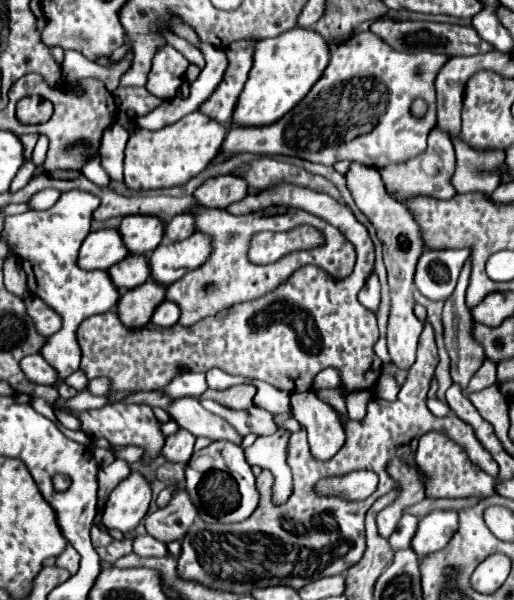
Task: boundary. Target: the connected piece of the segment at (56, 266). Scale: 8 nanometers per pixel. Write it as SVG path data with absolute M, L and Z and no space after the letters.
M69 190L63 192L59 202L43 212L25 212L19 216L5 218L5 230L1 234L9 246L15 246L17 256L23 262L23 270L27 270L27 288L35 296L41 296L45 304L49 304L55 312L63 318L63 328L49 336L41 356L57 370L59 378L67 378L79 368L81 348L77 342L77 328L79 324L95 314L103 314L117 306L121 296L119 288L111 282L109 272L105 270L81 270L77 264L79 248L85 236L91 232L93 212L99 206L99 198L83 192L83 190Z

